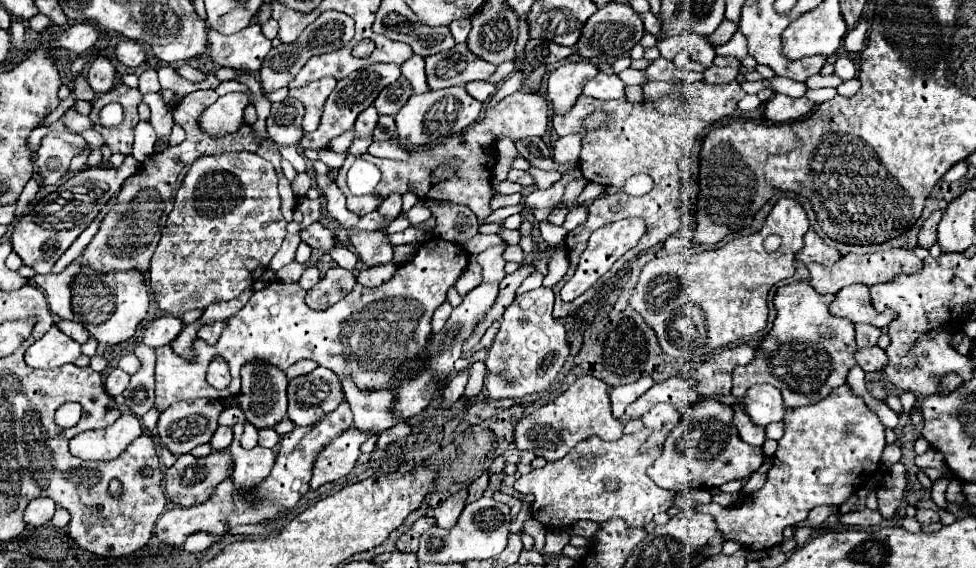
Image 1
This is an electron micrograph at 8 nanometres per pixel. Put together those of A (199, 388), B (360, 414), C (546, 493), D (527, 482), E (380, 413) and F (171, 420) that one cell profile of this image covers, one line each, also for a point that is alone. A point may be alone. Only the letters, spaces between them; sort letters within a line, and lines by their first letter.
A
B E
C D
F

